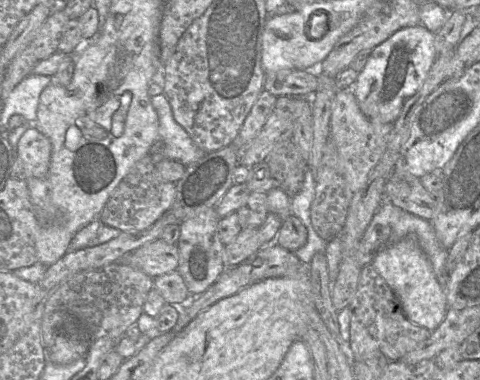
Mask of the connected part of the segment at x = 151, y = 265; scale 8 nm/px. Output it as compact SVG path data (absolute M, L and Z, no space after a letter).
M159 238L149 242L134 252L134 266L152 278L177 271L179 265L179 248Z

